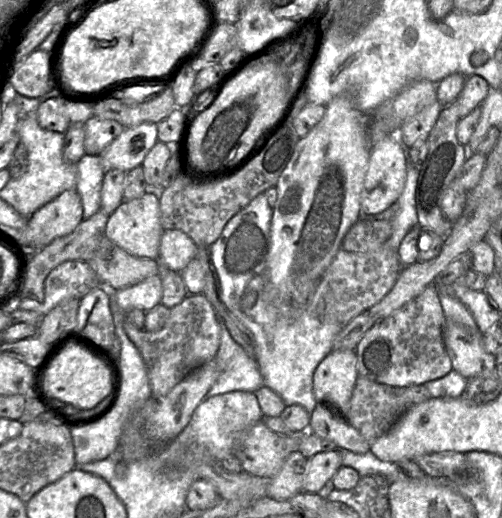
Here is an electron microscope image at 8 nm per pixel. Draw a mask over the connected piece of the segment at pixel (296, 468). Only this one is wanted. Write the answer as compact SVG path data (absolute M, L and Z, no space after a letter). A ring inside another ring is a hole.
M299 451L291 453L277 475L269 480L267 496L276 500L286 500L303 492L307 460Z

